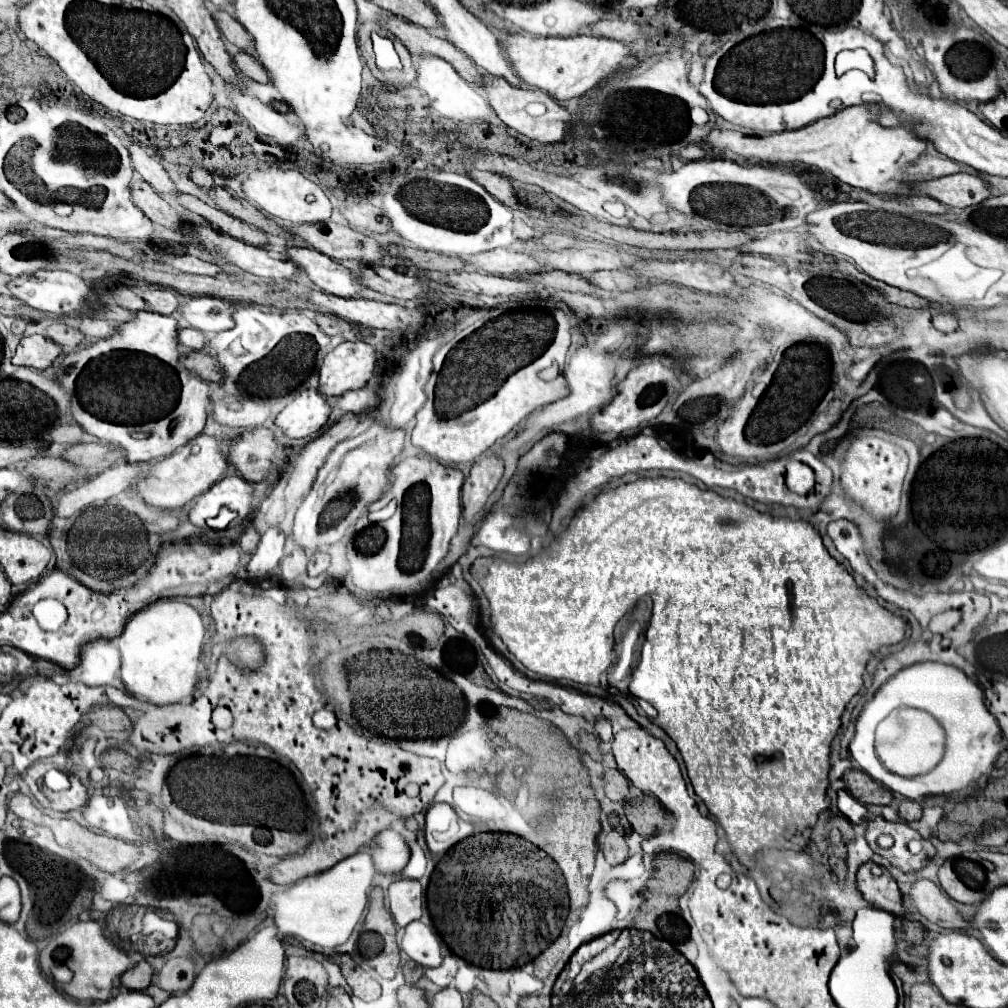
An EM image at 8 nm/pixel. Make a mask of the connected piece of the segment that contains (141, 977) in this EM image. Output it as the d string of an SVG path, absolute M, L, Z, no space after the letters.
M139 961L133 969L121 975L121 985L135 991L143 991L149 985L149 981L151 981L151 965L147 961Z

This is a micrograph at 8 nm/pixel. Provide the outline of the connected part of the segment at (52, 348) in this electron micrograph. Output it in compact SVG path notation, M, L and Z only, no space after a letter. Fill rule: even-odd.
M27 335L21 339L21 343L17 347L17 355L13 357L13 365L25 365L25 367L37 369L37 361L39 361L39 369L45 369L57 359L59 353L61 353L61 349L53 341L49 341L41 335ZM47 357L53 361L45 363L43 359L47 359Z

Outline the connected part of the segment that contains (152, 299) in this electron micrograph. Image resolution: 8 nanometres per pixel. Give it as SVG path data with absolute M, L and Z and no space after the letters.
M149 285L143 293L143 299L149 305L149 311L155 311L161 315L171 315L179 307L177 293L173 289L159 287L159 285Z

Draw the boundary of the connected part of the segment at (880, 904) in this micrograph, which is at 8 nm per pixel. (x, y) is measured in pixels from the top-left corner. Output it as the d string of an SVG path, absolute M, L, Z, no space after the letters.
M863 863L857 871L857 887L865 901L869 901L873 907L889 911L893 915L903 915L901 905L901 891L895 883L895 879L889 875L889 871L883 867L883 871L875 873L875 863Z

